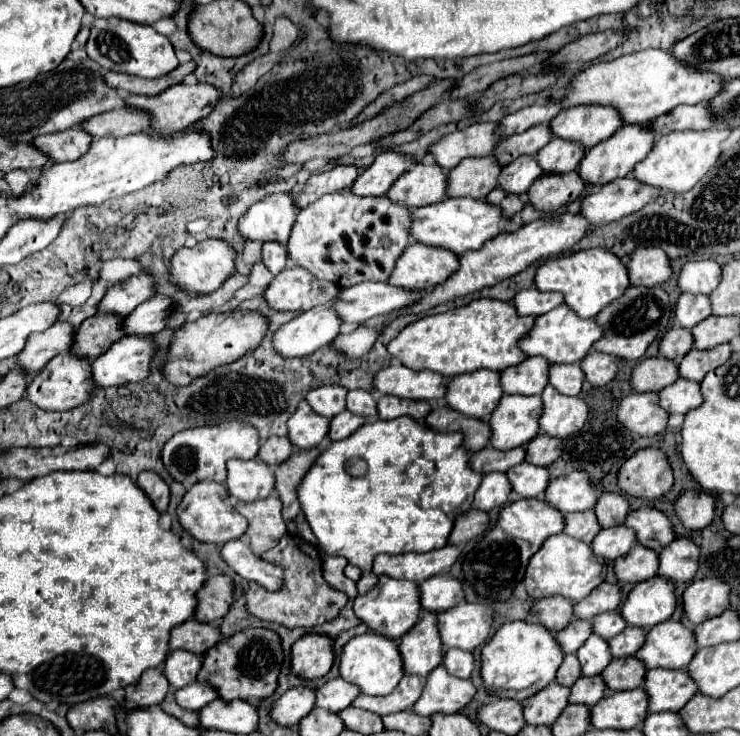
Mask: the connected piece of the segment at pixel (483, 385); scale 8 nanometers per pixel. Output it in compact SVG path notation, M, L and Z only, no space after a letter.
M479 369L449 379L445 403L447 407L473 419L487 419L497 407L501 395L503 391L499 385L499 373Z

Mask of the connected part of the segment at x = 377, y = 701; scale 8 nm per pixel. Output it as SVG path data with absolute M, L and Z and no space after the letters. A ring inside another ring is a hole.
M405 675L397 689L385 697L369 697L369 695L359 695L353 701L353 707L377 713L377 715L389 715L389 713L397 713L397 711L405 711L411 709L411 705L417 701L417 697L421 695L425 685L425 677L417 677L417 675Z

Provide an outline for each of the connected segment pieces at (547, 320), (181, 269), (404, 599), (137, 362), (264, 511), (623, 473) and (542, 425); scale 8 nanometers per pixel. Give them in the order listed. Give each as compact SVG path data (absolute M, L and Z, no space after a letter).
M559 305L557 309L551 309L545 315L539 315L531 327L531 331L519 339L519 349L525 355L539 355L545 357L551 365L553 363L579 363L591 345L601 339L603 331L593 319L579 319L567 305Z
M205 239L199 241L193 249L179 249L171 257L171 267L169 267L169 281L187 291L187 293L211 293L219 289L219 285L233 273L233 263L235 263L235 251L221 239Z
M381 577L375 587L367 593L359 593L355 597L355 605L353 611L355 615L375 633L389 637L389 639L399 639L403 633L407 633L417 617L419 617L419 601L417 601L419 593L417 593L417 583L411 581L399 581L399 579L389 579L389 577Z
M149 335L121 337L91 363L91 379L97 387L139 383L149 375L155 343Z
M273 493L267 499L259 499L253 503L235 503L235 509L247 517L249 527L245 537L249 539L249 547L255 555L275 547L279 539L285 535L285 521L281 517L281 501Z
M639 449L617 473L619 489L635 499L657 499L673 485L673 473L661 449Z
M551 385L541 393L543 415L539 421L539 433L565 439L567 435L579 431L587 421L587 405L579 397L559 395Z

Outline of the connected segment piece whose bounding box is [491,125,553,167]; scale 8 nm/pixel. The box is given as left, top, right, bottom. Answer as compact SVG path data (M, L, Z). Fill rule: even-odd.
M533 125L533 129L527 129L521 135L505 137L493 149L491 155L503 167L503 165L509 165L511 161L515 161L521 155L533 155L533 153L537 153L541 147L545 147L551 141L551 137L553 135L549 131L549 125Z

